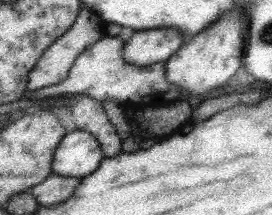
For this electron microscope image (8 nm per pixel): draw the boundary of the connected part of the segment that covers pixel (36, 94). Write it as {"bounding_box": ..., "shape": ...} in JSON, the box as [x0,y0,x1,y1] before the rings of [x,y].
{"bounding_box":[24,36,169,103],"shape":[[[119,36],[98,39],[75,58],[74,65],[70,67],[67,77],[62,82],[43,87],[41,90],[26,91],[24,97],[28,100],[41,100],[83,94],[99,103],[105,100],[117,103],[149,103],[149,97],[161,99],[161,95],[169,89],[164,62],[152,63],[145,67],[127,64],[122,58],[123,42],[124,38]]]}

